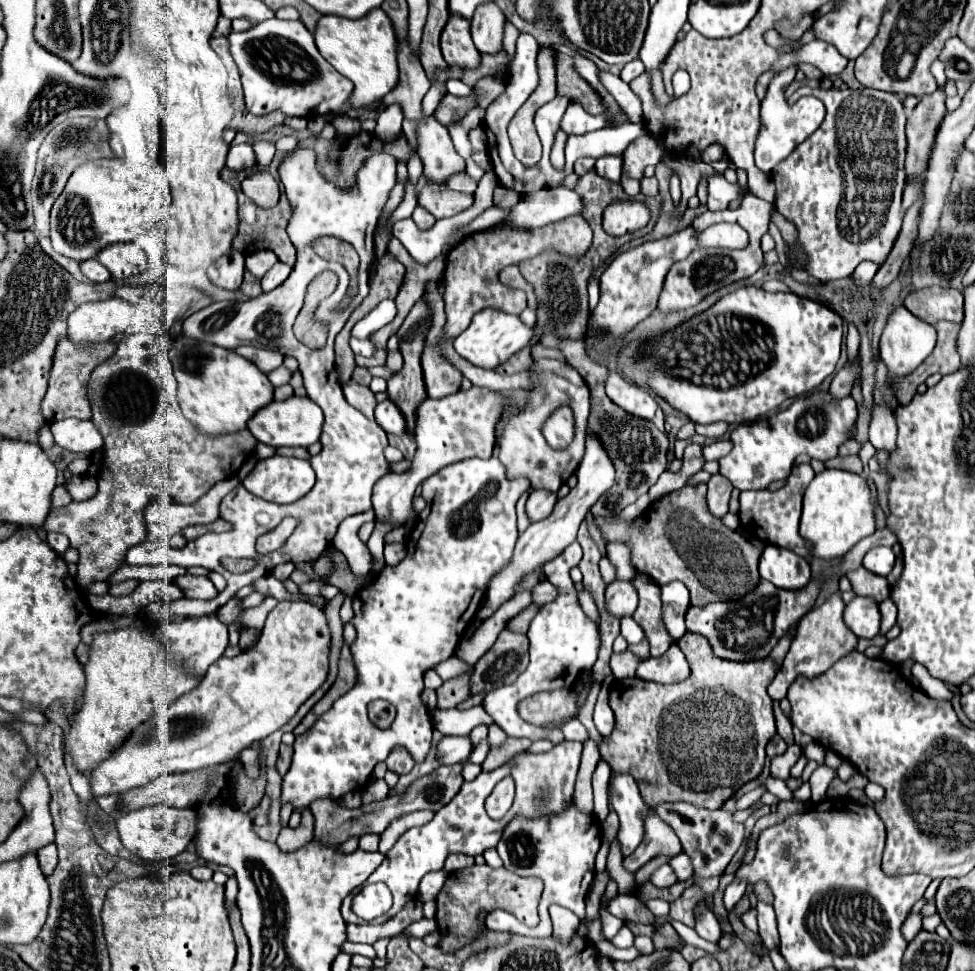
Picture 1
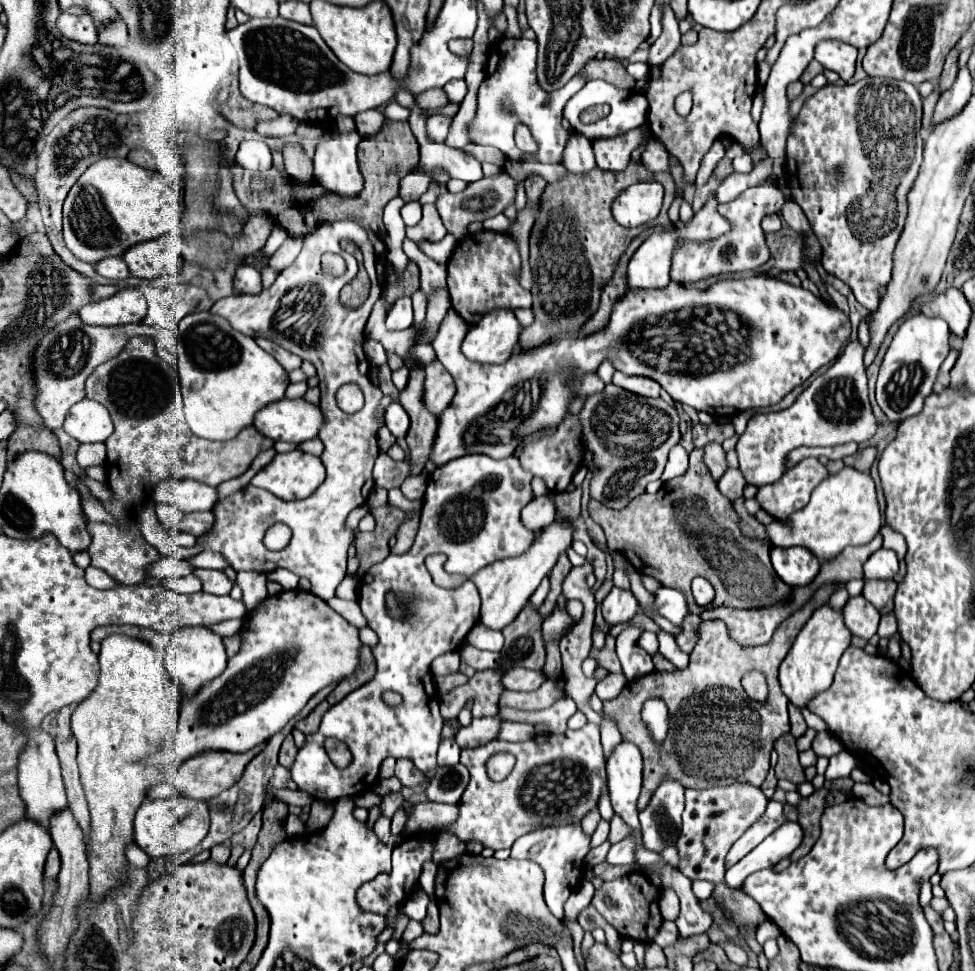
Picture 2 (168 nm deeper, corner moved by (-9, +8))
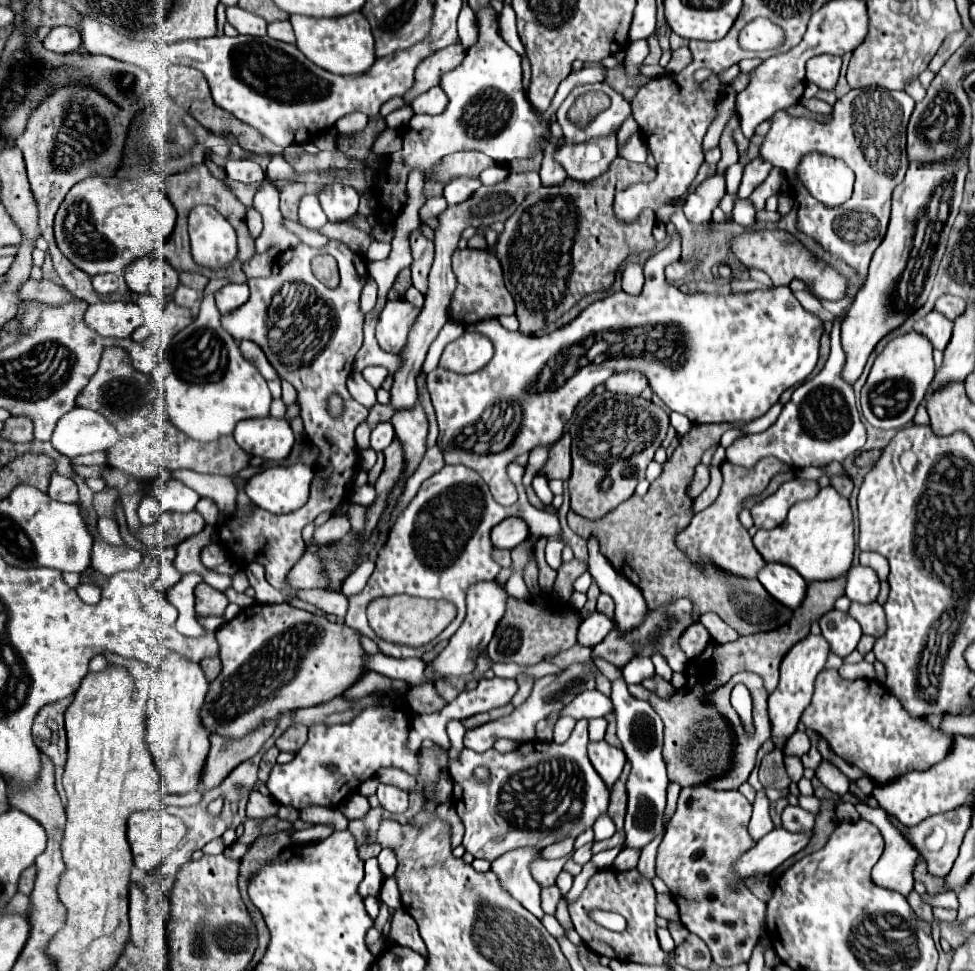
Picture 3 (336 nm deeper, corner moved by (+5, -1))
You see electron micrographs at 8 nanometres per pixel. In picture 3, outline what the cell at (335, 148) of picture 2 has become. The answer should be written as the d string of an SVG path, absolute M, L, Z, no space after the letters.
M326 185L318 193L318 201L330 221L346 221L358 209L358 191L348 185Z

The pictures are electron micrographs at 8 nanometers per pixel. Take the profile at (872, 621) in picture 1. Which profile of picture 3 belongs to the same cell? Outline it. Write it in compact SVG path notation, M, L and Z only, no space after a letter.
M832 609L826 615L822 615L820 629L824 639L830 643L832 653L840 657L850 655L862 637L862 629L858 621L854 621L848 613L838 609Z

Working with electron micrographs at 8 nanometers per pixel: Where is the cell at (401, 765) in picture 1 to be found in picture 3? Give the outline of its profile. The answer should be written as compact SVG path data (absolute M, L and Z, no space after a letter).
M382 785L378 787L378 799L380 799L380 805L392 813L402 813L408 809L408 793L398 789L398 787L392 787L392 785Z

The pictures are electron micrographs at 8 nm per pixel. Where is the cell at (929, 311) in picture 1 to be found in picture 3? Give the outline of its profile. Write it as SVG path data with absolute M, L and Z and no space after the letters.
M930 311L926 317L914 323L914 331L926 335L932 341L934 349L944 351L952 337L952 321L948 317L942 317L938 311Z

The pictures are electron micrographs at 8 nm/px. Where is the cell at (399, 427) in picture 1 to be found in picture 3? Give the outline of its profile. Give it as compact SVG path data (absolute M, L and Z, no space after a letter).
M378 423L372 429L372 437L370 437L370 447L374 451L384 451L394 439L394 427L390 423Z

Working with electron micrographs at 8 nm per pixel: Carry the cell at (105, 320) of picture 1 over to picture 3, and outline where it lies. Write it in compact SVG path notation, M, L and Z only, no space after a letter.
M94 303L88 307L84 321L102 337L130 337L142 325L142 311L136 303Z

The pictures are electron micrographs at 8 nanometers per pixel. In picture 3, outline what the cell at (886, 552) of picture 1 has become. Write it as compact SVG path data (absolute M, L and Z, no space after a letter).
M856 565L856 567L848 569L846 595L850 597L850 601L872 603L872 601L876 601L878 591L880 591L880 579L874 569L864 567L864 565Z

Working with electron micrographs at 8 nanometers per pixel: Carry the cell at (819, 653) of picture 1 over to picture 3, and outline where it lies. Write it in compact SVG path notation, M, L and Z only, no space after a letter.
M808 635L802 641L798 641L782 659L780 683L778 683L776 691L768 697L768 715L772 721L772 741L776 747L784 747L786 737L790 737L796 731L802 711L812 701L814 681L816 681L818 673L824 669L828 653L830 653L830 647L826 645L826 639L822 635Z

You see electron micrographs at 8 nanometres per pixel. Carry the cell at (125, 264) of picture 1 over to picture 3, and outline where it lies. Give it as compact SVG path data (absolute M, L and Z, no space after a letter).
M152 255L132 261L124 271L124 279L130 291L154 297L168 297L178 287L178 273L164 259Z

